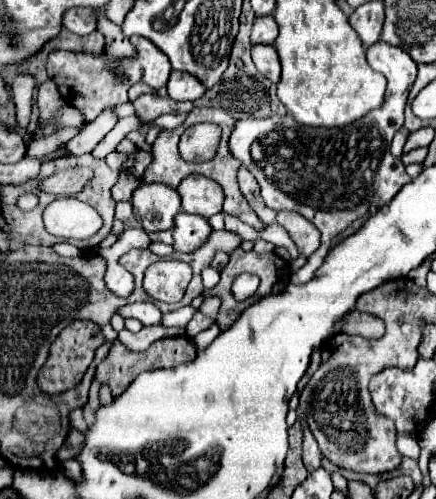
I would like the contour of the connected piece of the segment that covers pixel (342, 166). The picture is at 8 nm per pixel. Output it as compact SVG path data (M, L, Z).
M383 40L375 42L373 46L367 48L367 62L373 70L385 74L387 78L387 90L385 90L385 100L383 106L371 110L357 122L351 122L341 128L311 128L295 122L291 114L287 116L271 116L271 118L261 118L261 120L239 120L235 124L235 130L229 140L231 154L243 162L243 166L257 178L261 186L263 200L269 208L273 210L295 210L303 214L309 222L317 226L321 232L321 248L307 260L303 268L299 268L293 276L295 284L309 282L315 274L315 270L321 266L323 256L329 252L331 240L343 232L353 220L365 216L375 204L377 208L385 206L395 198L395 194L401 190L403 184L411 182L411 176L405 172L405 166L401 158L391 156L391 140L393 134L403 126L403 110L407 102L407 94L415 82L417 76L417 64L411 60L411 56L403 50L397 50L397 46L391 46Z

